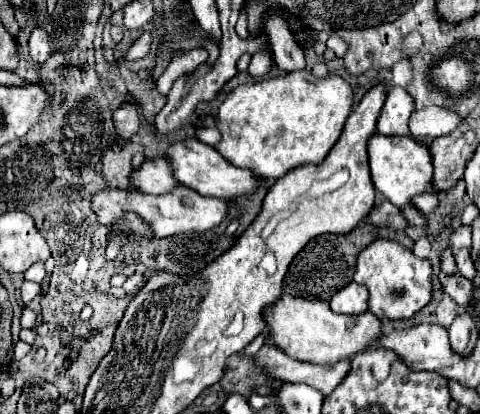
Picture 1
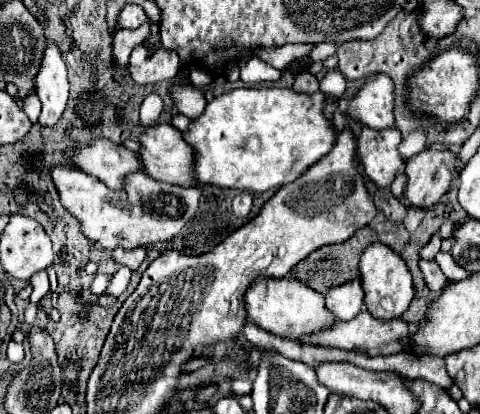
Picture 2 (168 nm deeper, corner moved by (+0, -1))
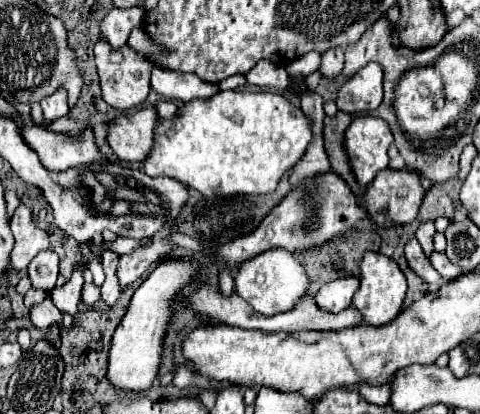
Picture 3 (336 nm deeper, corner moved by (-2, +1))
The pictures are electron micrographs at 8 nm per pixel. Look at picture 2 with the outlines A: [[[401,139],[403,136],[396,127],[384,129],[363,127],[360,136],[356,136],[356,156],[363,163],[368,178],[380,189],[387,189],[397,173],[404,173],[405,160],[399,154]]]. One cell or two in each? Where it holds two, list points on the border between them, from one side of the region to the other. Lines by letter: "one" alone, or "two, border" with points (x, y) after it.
A: one

